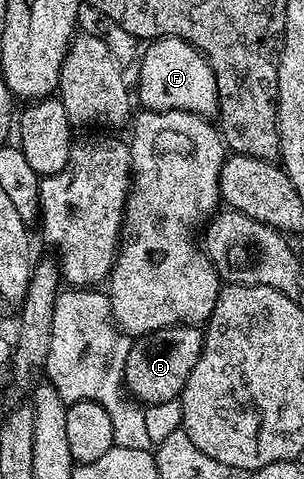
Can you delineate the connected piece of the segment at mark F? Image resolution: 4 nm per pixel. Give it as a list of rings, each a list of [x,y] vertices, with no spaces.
[[[161,36],[149,43],[140,60],[140,105],[149,112],[169,112],[177,108],[183,112],[197,112],[212,118],[217,115],[218,86],[210,62],[190,42],[177,36]]]

